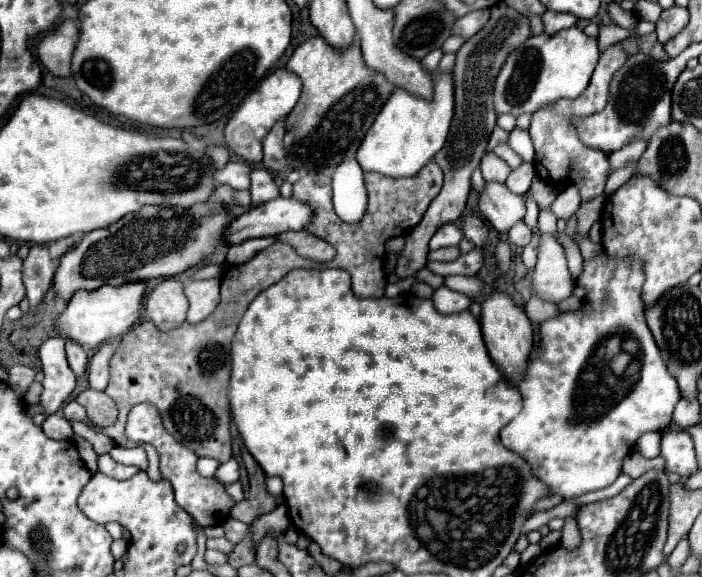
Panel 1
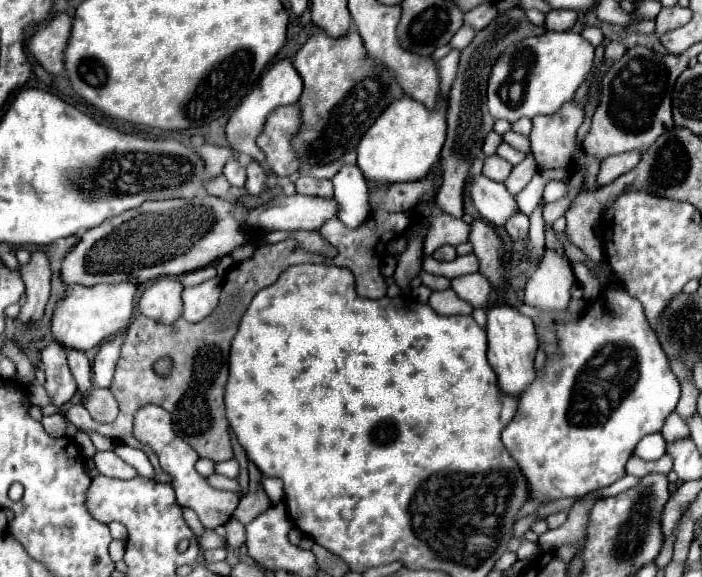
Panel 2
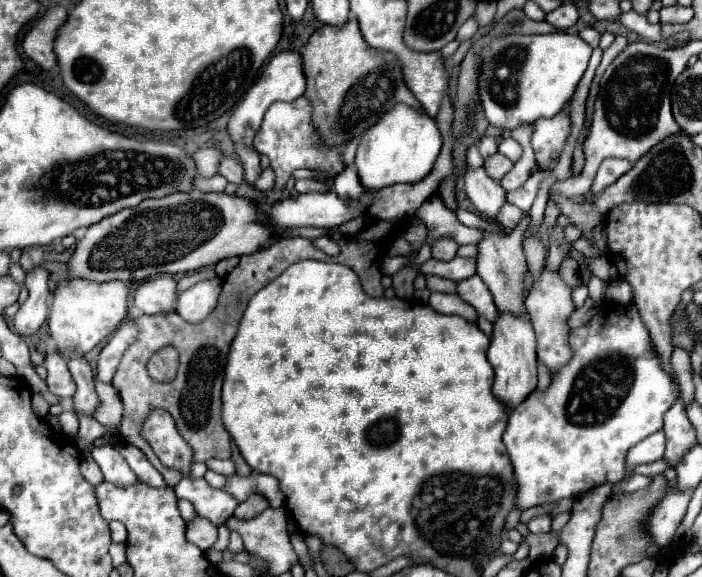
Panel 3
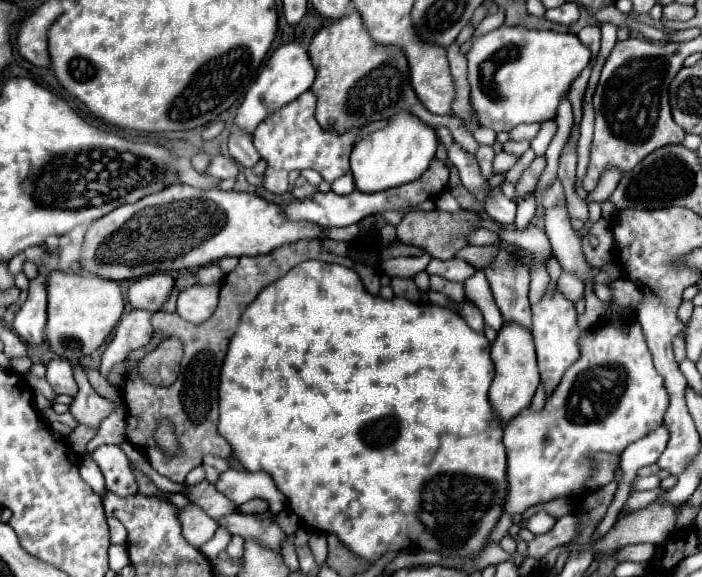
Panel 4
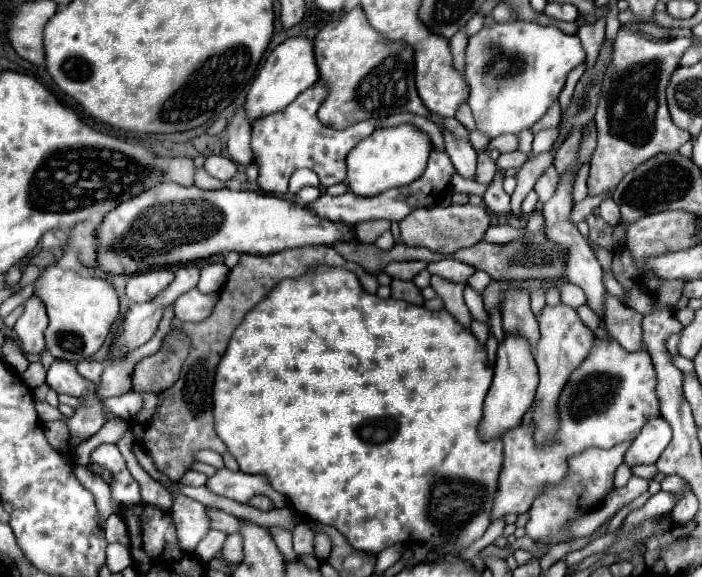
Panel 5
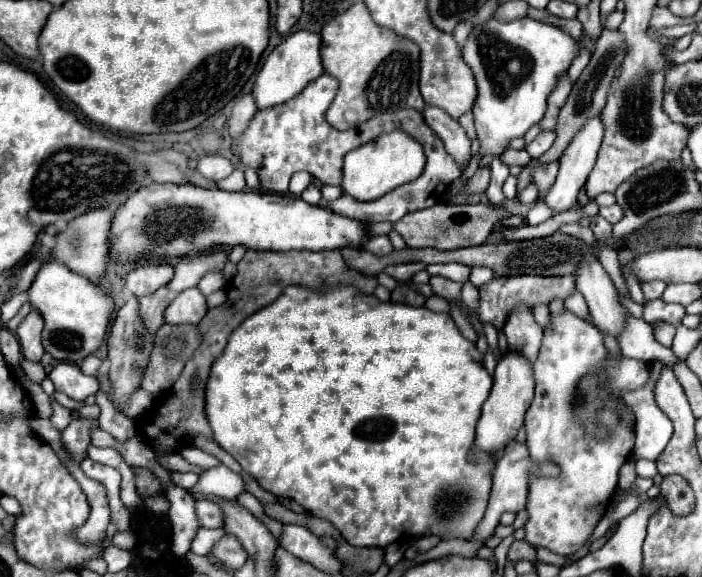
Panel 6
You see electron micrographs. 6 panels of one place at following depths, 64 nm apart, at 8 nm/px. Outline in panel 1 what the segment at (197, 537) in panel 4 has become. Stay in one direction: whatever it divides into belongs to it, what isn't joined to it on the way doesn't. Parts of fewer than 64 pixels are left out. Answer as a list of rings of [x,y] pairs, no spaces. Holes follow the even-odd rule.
[[[214,538],[214,540],[208,540],[206,546],[208,546],[208,548],[214,548],[214,550],[220,550],[220,552],[224,552],[224,554],[230,554],[230,552],[234,550],[234,544],[228,542],[226,538]]]

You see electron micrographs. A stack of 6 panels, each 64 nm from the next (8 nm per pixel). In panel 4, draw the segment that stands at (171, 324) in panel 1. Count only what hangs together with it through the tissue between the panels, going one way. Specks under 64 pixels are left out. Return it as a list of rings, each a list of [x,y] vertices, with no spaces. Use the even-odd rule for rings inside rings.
[[[152,274],[142,276],[140,280],[132,282],[128,290],[128,300],[138,310],[158,312],[164,308],[170,292],[174,288],[174,278],[168,274]]]

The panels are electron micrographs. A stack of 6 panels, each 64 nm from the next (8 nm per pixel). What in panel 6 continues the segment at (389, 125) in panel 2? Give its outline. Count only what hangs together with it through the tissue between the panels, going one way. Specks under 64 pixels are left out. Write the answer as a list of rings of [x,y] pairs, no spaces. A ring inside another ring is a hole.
[[[392,130],[380,134],[376,140],[370,140],[356,150],[344,156],[344,178],[342,192],[350,194],[356,200],[376,200],[382,194],[416,180],[426,166],[424,146],[416,142],[406,130]]]

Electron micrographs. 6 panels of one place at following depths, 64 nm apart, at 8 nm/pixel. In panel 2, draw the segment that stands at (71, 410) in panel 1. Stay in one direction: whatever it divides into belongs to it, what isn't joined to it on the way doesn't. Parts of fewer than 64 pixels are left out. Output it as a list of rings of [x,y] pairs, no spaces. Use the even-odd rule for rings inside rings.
[[[286,244],[258,248],[252,254],[252,258],[230,268],[230,272],[224,278],[220,304],[208,318],[196,324],[180,318],[174,326],[164,326],[164,324],[156,324],[154,320],[148,320],[142,314],[136,314],[132,324],[126,328],[126,340],[122,344],[122,352],[116,362],[114,380],[110,384],[110,392],[120,404],[118,418],[110,424],[94,422],[88,410],[80,404],[72,404],[64,412],[64,416],[82,430],[98,432],[118,442],[124,442],[124,434],[126,434],[126,444],[134,448],[142,448],[148,454],[152,466],[158,468],[156,452],[150,446],[136,442],[136,438],[132,436],[132,416],[136,408],[140,404],[158,404],[172,414],[174,432],[178,432],[186,444],[192,444],[192,448],[200,454],[200,458],[210,458],[214,462],[230,460],[232,458],[230,426],[226,424],[226,408],[224,408],[224,386],[228,380],[230,342],[254,294],[274,284],[278,276],[288,268],[288,264],[296,264],[296,262],[286,262]],[[164,358],[172,360],[172,368],[168,374],[162,376],[154,370],[154,364]]]

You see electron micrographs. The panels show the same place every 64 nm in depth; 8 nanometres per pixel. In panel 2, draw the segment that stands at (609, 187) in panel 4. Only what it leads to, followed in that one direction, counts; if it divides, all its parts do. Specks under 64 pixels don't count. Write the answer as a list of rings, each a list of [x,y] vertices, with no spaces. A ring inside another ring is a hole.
[[[630,150],[630,152],[622,152],[616,156],[608,156],[602,160],[602,170],[600,170],[600,184],[606,186],[610,182],[614,182],[618,176],[630,172],[638,160],[640,160],[642,152],[640,150]]]

